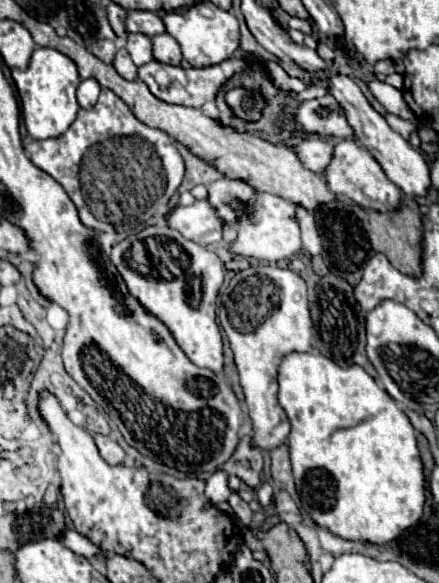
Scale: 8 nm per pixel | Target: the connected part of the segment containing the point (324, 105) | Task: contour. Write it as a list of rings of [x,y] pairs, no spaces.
[[[331,95],[303,101],[295,115],[293,121],[299,125],[301,133],[317,133],[321,137],[351,137],[353,131],[345,121],[345,115],[335,103]]]

